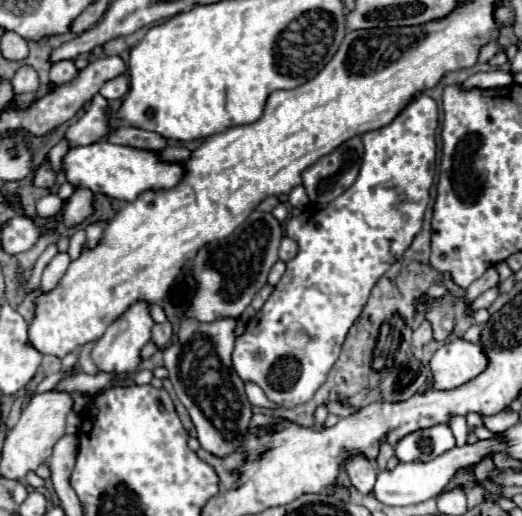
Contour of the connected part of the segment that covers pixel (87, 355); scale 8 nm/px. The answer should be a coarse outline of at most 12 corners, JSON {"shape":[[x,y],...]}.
{"shape":[[94,343],[82,348],[79,365],[83,372],[97,374],[99,371],[91,350]]}

